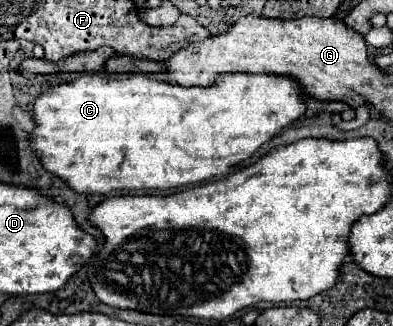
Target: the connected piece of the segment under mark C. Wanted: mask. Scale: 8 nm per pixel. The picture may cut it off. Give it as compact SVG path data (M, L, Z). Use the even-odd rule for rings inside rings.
M133 74L133 76L79 76L73 82L59 84L47 92L43 92L35 104L33 104L33 120L35 128L29 138L29 148L39 156L41 164L45 170L53 172L59 176L71 190L75 192L87 192L87 194L109 194L113 190L163 190L163 188L173 188L173 186L185 186L185 184L197 184L203 180L209 180L213 176L225 176L231 172L235 164L241 160L247 160L253 156L253 152L275 138L287 124L295 122L299 116L305 114L305 94L299 90L297 82L285 76L267 76L267 74L233 74L233 76L219 76L219 80L213 86L177 86L169 84L165 80L155 80L143 74Z

